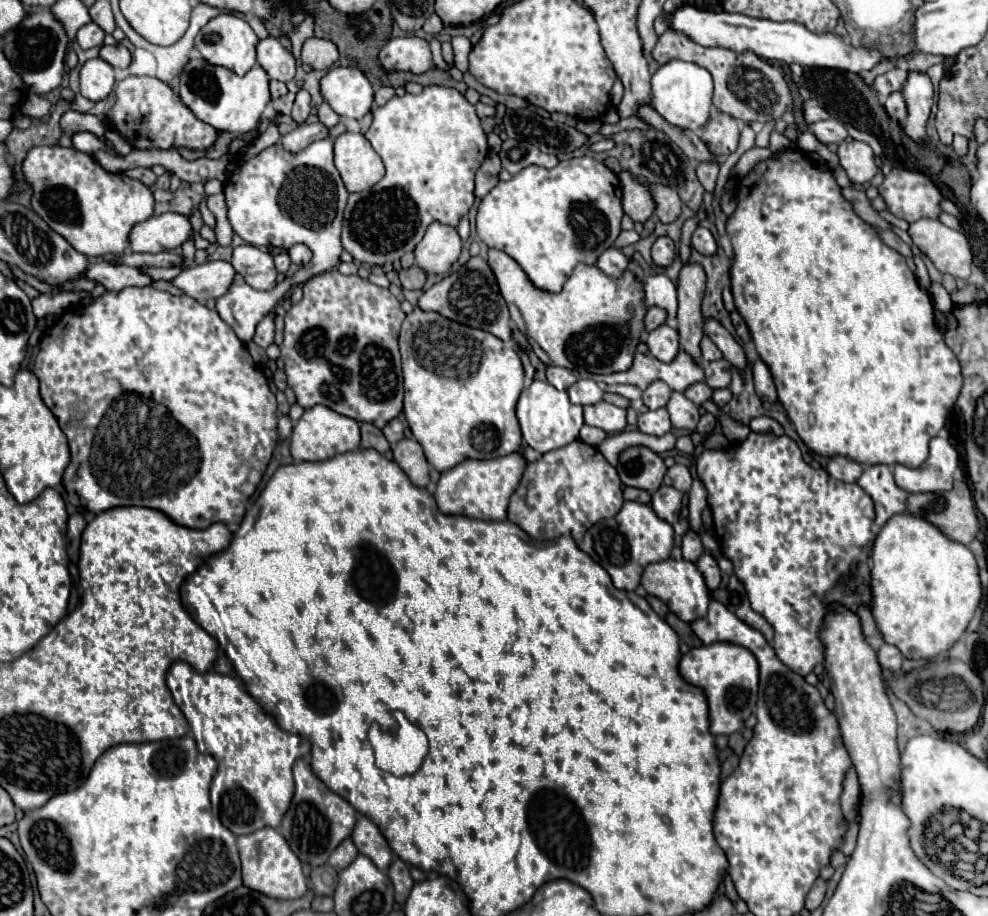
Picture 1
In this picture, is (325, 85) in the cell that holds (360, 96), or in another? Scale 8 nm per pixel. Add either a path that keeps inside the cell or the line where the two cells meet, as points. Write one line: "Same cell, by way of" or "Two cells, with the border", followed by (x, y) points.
Same cell, by way of (343, 94)

